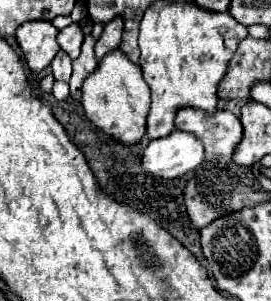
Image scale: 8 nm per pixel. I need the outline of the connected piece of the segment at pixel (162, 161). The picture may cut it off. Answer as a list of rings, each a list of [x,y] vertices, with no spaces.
[[[175,130],[165,138],[151,140],[141,154],[141,166],[155,178],[177,178],[205,160],[203,144],[189,132]]]

